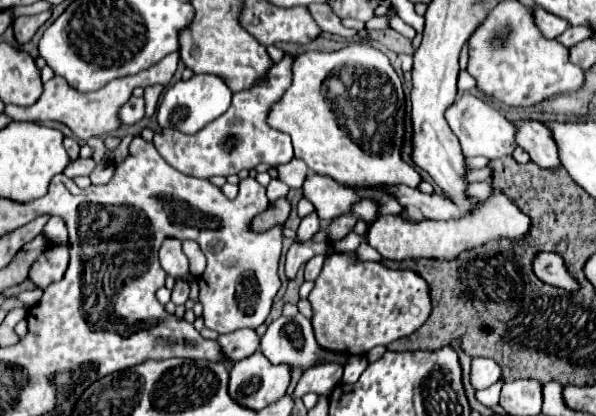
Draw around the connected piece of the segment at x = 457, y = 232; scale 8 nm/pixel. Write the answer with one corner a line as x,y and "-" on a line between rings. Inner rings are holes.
494,193
490,199
472,213
472,217
460,217
452,221
420,221
412,223
396,215
382,215
368,233
368,243
384,257
392,261
404,261
404,259
418,259
418,257
430,257
430,259
454,259
464,251
470,251
474,247
480,247
488,241
498,241
502,237
510,241
518,241
522,237
528,237
532,229
532,219
522,213
504,193

